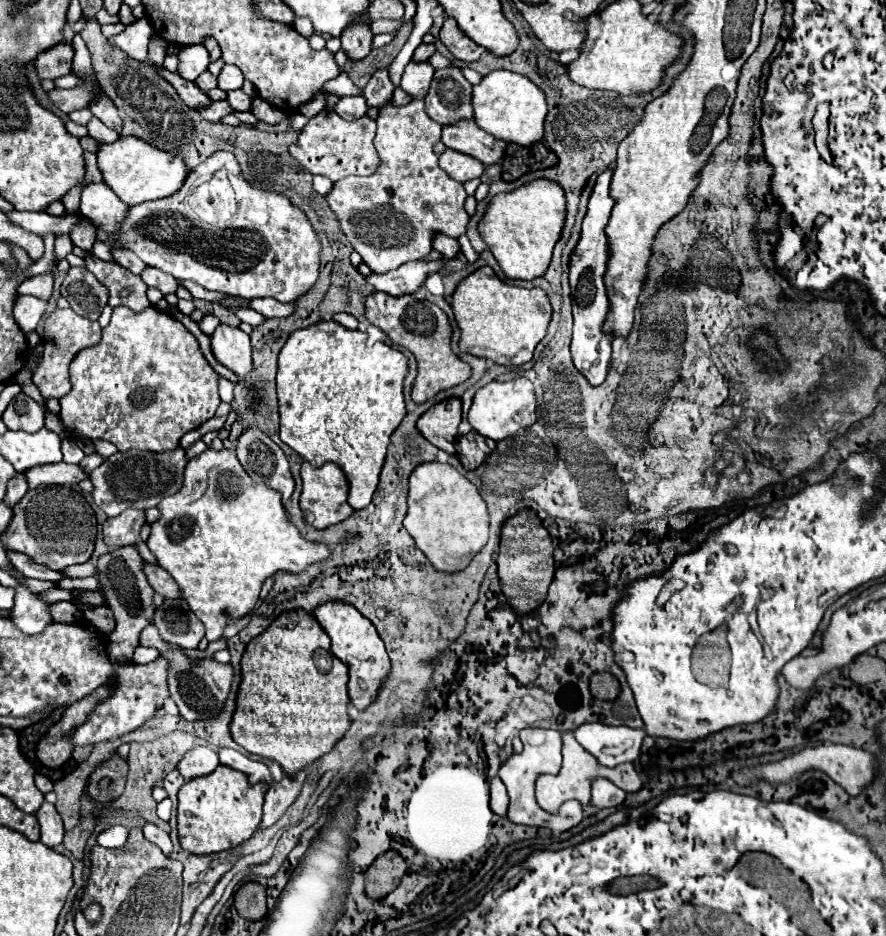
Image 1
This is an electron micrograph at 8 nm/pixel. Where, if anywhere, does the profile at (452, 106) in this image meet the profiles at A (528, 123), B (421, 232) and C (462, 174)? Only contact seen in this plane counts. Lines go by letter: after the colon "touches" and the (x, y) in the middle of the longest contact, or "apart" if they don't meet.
A: touches (470, 102)
B: touches (429, 116)
C: apart

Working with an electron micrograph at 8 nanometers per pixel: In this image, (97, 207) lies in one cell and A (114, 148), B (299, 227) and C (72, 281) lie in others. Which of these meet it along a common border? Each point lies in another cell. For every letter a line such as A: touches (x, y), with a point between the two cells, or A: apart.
A: touches (115, 193)
B: touches (118, 226)
C: apart

